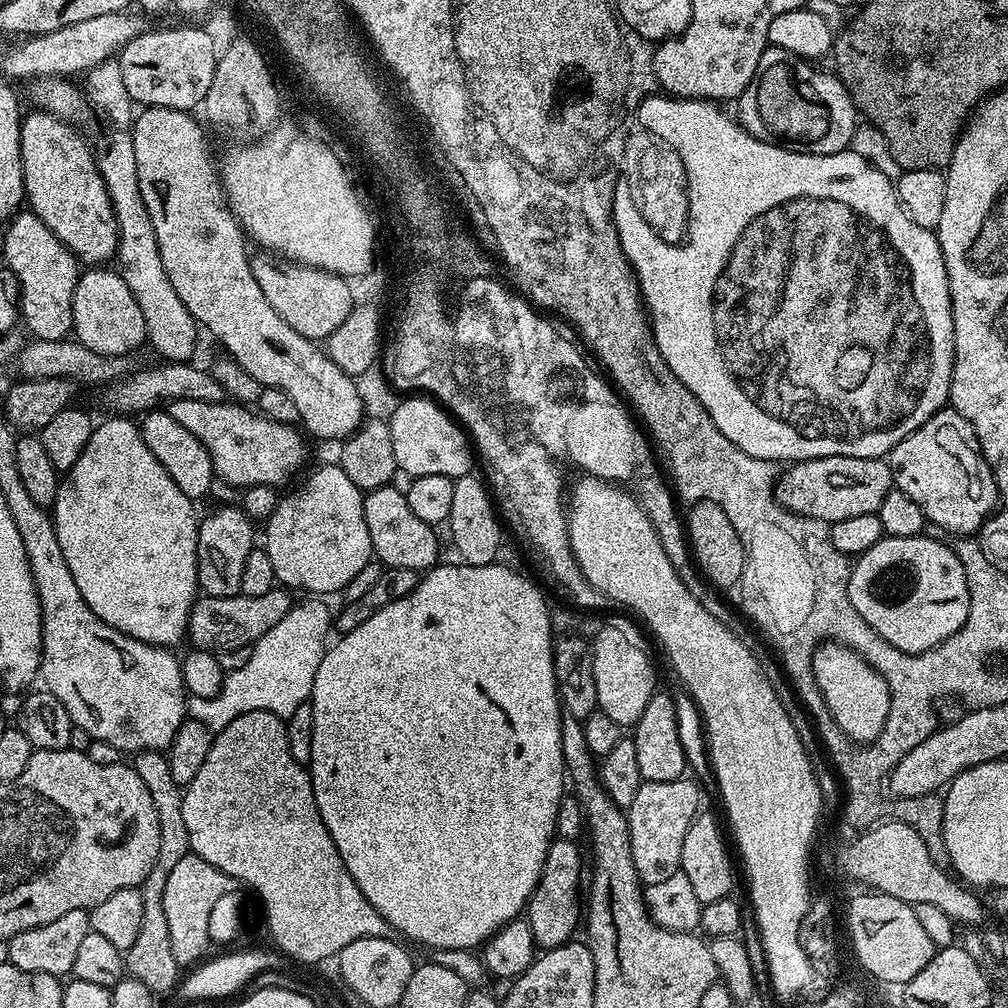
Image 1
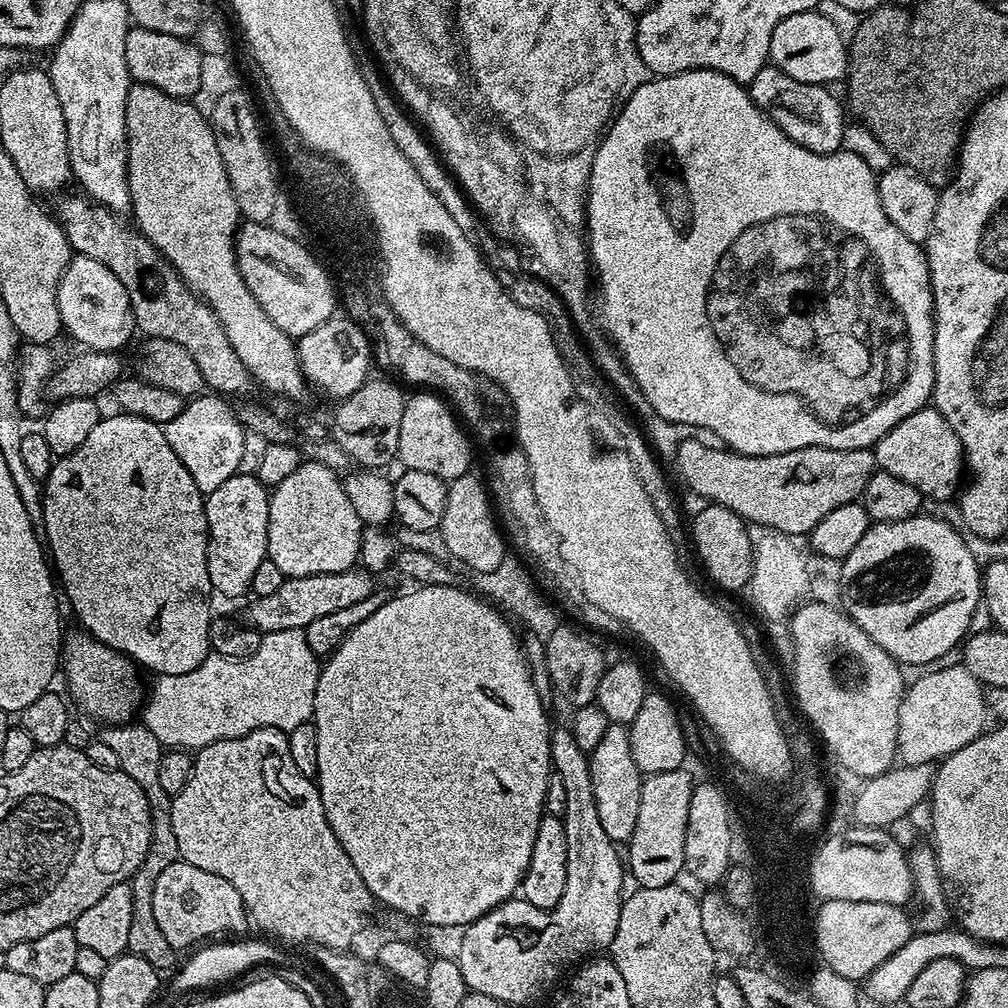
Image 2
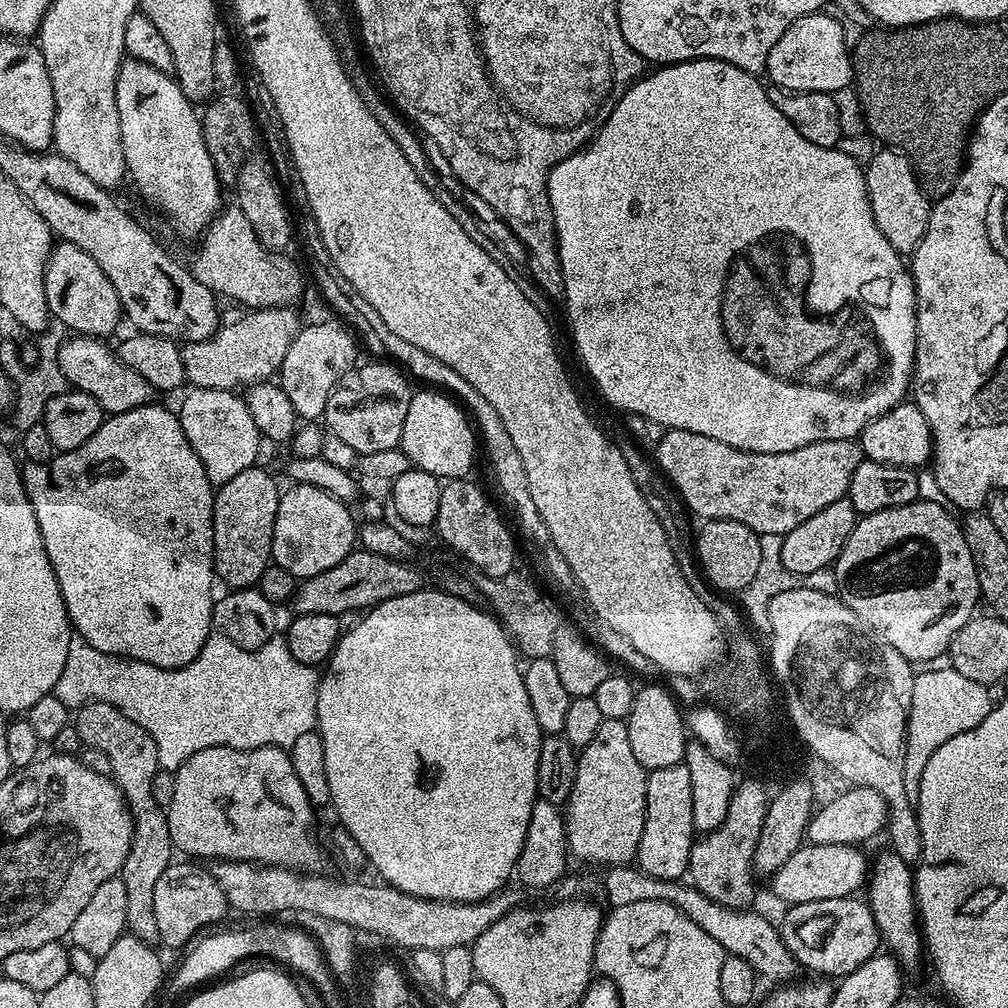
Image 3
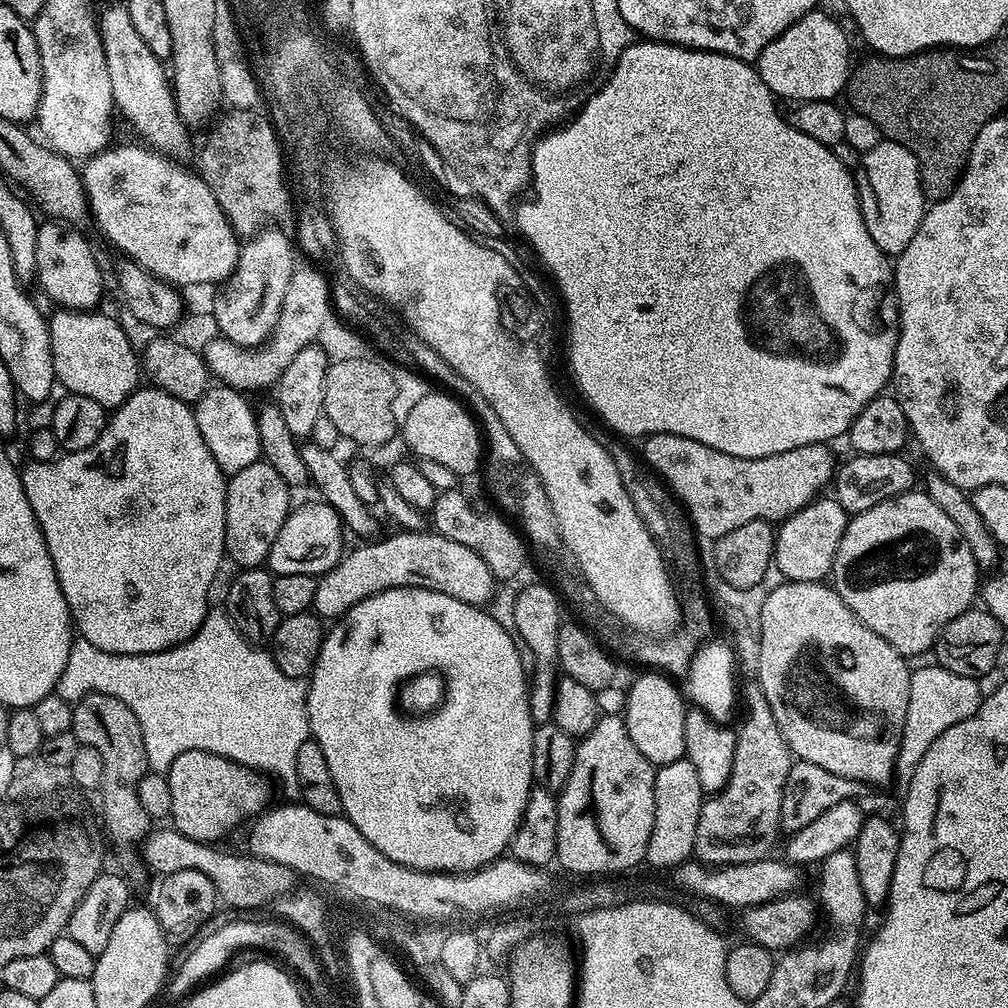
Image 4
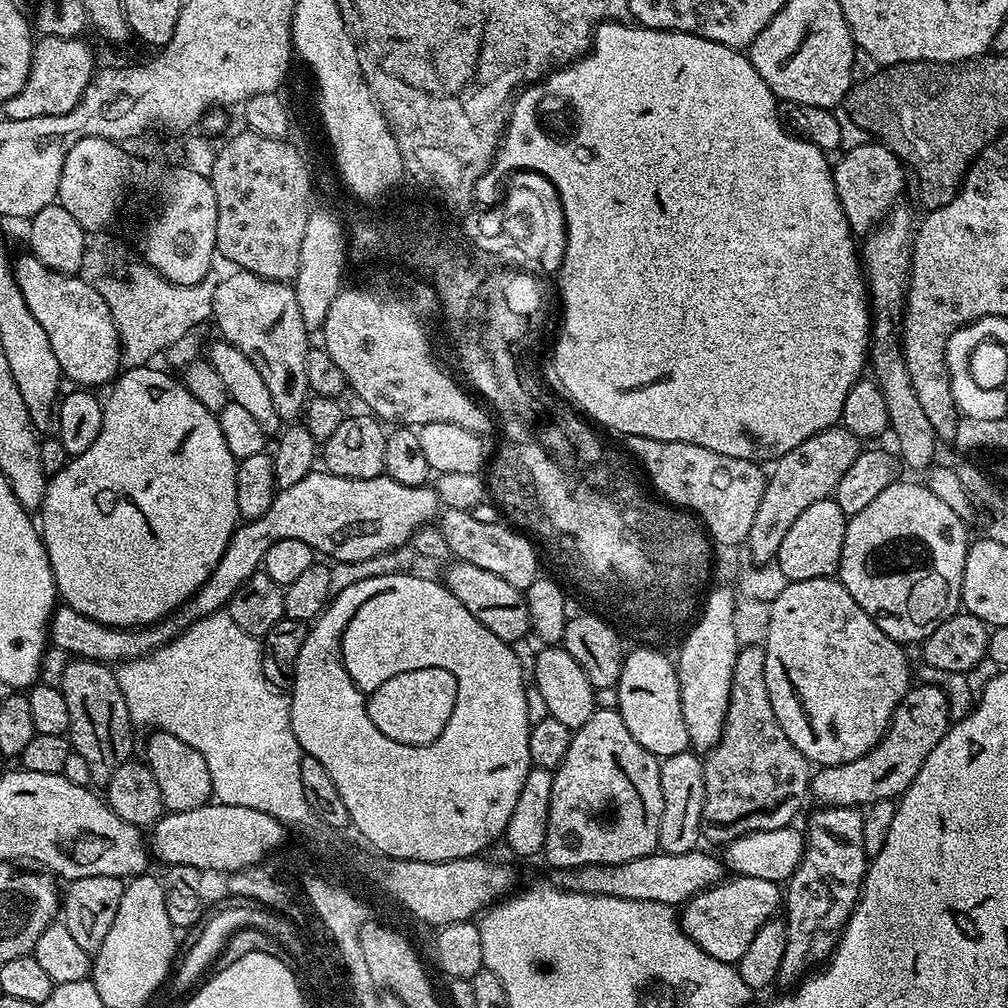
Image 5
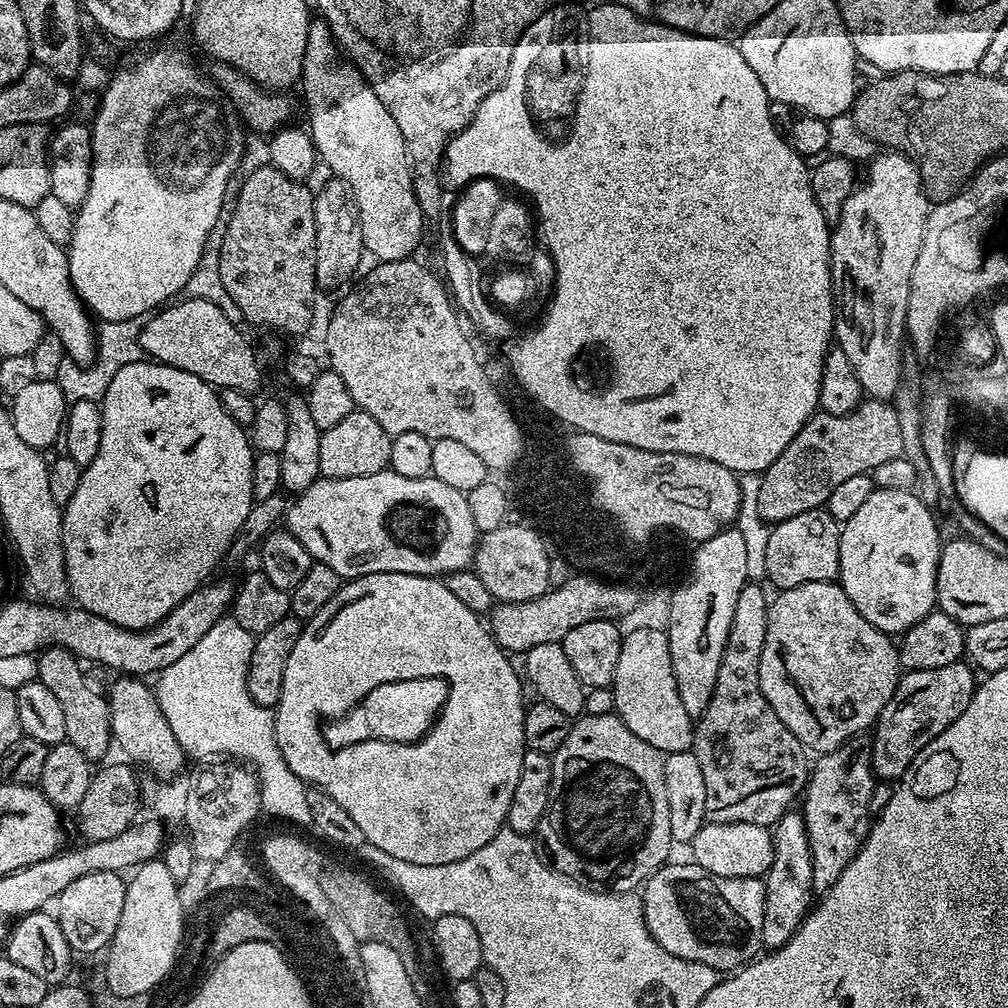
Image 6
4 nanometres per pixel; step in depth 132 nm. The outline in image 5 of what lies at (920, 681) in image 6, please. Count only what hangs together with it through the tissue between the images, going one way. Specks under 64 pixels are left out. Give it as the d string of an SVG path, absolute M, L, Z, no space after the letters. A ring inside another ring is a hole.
M917 683L909 687L907 694L900 699L898 706L892 715L892 721L888 723L888 729L878 743L862 758L854 758L849 764L824 766L813 771L810 776L810 796L816 799L817 805L826 808L859 808L882 802L883 800L896 800L904 795L904 791L918 778L918 770L922 770L922 762L930 758L930 750L942 742L950 727L950 715L947 694L943 687L937 684Z

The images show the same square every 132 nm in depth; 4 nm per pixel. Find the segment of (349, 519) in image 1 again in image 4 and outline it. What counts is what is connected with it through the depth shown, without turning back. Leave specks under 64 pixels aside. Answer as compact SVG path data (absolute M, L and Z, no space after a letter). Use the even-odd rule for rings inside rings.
M322 500L310 502L289 511L278 532L266 561L273 575L310 574L324 575L337 564L344 553L342 546L344 525L335 509Z

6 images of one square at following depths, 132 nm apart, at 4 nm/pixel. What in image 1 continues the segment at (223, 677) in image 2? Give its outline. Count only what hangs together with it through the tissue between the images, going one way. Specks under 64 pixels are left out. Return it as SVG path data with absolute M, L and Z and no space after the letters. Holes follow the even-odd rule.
M304 599L308 600L302 601L301 604L300 601L293 603L285 617L269 632L262 634L260 640L251 645L250 662L246 662L246 666L225 675L224 685L217 696L209 700L193 696L187 701L186 712L191 719L204 723L215 734L226 726L230 726L230 722L234 722L234 718L238 718L250 710L266 710L275 716L287 718L290 714L294 714L294 710L298 710L298 706L309 703L314 686L314 674L318 674L318 666L326 651L324 639L328 636L328 628L330 632L333 627L334 616L331 611L328 613L323 599Z

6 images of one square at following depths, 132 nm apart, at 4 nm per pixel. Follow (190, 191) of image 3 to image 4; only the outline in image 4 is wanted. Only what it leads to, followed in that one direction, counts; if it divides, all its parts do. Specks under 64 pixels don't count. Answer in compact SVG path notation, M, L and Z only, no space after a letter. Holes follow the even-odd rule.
M123 3L99 9L98 23L102 50L106 54L106 70L110 73L113 105L117 109L121 108L132 119L133 130L141 136L139 139L147 147L161 154L176 154L172 152L178 151L187 142L188 132L176 109L173 85L165 65L153 54L150 46L142 42Z

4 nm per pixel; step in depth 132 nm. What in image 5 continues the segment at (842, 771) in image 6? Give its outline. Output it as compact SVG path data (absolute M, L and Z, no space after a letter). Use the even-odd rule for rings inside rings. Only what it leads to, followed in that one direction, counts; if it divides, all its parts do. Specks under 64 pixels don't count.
M820 806L815 810L817 812L808 820L808 828L803 829L804 852L794 874L786 881L786 891L782 896L786 950L782 953L778 977L781 985L799 985L805 976L831 957L856 903L860 901L870 863L870 857L864 852L864 813L861 809Z

